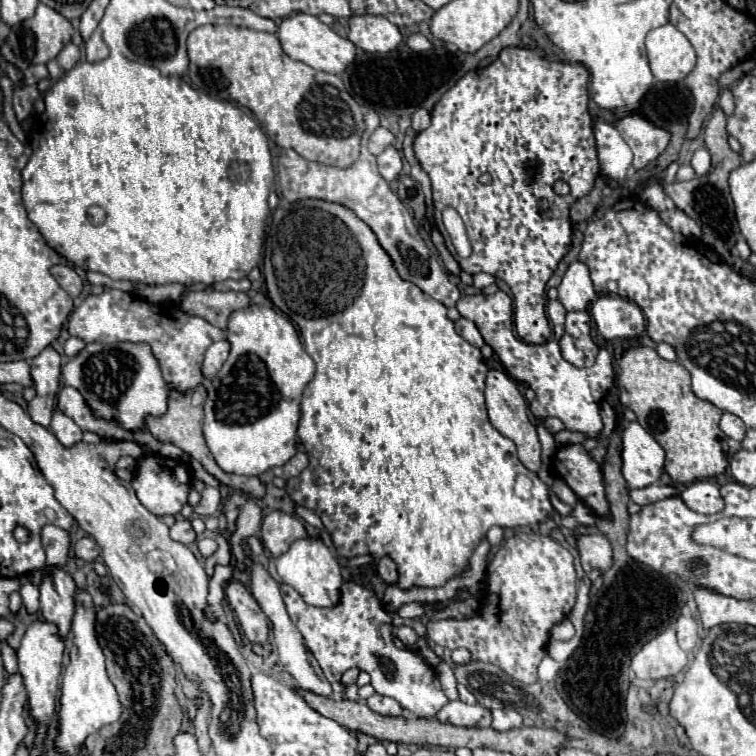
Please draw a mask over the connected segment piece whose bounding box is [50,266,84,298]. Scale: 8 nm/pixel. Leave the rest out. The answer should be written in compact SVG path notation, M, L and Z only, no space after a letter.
M52 266L50 272L52 272L52 276L58 280L58 284L60 284L72 298L76 298L76 296L82 294L84 282L82 282L82 278L80 278L72 268L68 268L68 266Z

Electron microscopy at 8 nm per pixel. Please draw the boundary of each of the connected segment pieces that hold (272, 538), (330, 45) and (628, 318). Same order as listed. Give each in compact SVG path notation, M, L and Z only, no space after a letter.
M274 510L266 514L262 520L260 538L262 538L262 544L268 546L272 556L282 556L294 540L306 538L306 536L308 534L302 522L296 516L286 514L282 510Z
M290 14L284 18L278 26L278 38L282 44L282 50L292 58L300 60L316 70L330 72L330 74L342 74L344 68L354 60L356 46L348 38L340 38L334 30L330 30L324 22L320 22L318 16L312 14Z
M598 296L592 304L592 316L600 336L604 332L604 340L638 338L646 328L642 310L634 302L618 296Z

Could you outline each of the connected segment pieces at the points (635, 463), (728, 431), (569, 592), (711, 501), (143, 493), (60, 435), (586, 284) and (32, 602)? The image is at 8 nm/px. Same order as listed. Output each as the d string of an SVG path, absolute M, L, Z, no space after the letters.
M638 422L623 429L621 458L622 474L630 488L644 488L660 480L664 450Z
M724 414L722 416L722 420L720 420L720 430L728 436L728 438L734 438L734 440L742 440L742 436L746 434L746 428L744 428L744 422L738 418L738 416L734 416L734 414Z
M516 534L506 540L498 554L492 558L486 570L488 576L488 592L482 600L482 612L476 618L468 620L432 620L426 624L428 640L440 644L442 648L466 648L472 652L472 660L482 660L488 664L500 666L514 680L522 680L532 684L538 680L538 664L546 656L546 642L550 638L550 630L562 622L574 602L576 602L576 570L572 554L562 548L556 540L542 534Z
M710 480L692 482L690 486L684 488L680 498L684 500L684 504L690 510L700 512L700 514L716 514L724 508L720 488L718 488L718 484L714 484Z
M146 454L136 464L136 472L134 472L134 480L132 480L131 485L138 500L140 500L140 504L148 512L152 512L154 516L168 516L168 514L176 516L176 514L180 514L182 506L188 500L188 492L192 486L191 480L191 475L187 474L186 466L174 464L174 462L166 460L164 456Z
M54 412L54 418L52 418L52 426L50 426L52 434L58 438L58 442L64 446L64 448L70 448L74 444L78 444L82 440L82 430L76 426L74 420L70 420L68 416L64 416L62 412Z
M574 262L566 270L562 284L558 286L558 300L568 312L586 310L596 300L590 272L582 262Z
M22 576L20 582L22 582L22 588L20 588L22 602L24 602L28 614L36 614L36 612L38 612L38 596L40 596L40 594L38 594L38 588L36 588L26 576Z

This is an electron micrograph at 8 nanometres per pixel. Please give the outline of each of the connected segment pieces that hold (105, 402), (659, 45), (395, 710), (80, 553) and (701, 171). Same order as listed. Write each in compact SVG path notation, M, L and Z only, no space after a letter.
M116 342L116 344L86 344L84 350L80 350L68 364L62 366L62 378L66 386L78 388L78 392L82 392L82 396L86 398L86 402L90 404L90 408L94 410L96 416L102 416L106 420L118 420L122 424L122 428L126 430L138 430L144 428L142 420L146 416L162 416L162 412L166 412L166 400L168 400L168 384L162 378L160 372L160 364L156 360L156 356L152 354L152 348L144 342L134 344L134 342Z
M664 24L648 32L646 52L650 70L660 82L680 82L696 64L696 52L692 44L672 24Z
M380 694L370 696L366 700L366 704L370 706L370 710L374 710L376 714L382 714L382 716L400 716L402 714L402 706L396 700L380 696Z
M86 536L86 538L80 538L80 540L76 542L74 552L76 552L78 558L88 560L88 562L92 562L92 560L96 560L96 558L100 556L100 548L98 548L96 540L94 540L94 538L88 538L88 536Z
M706 148L694 152L694 156L690 160L690 166L694 168L696 176L704 176L710 170L710 154L706 152Z

